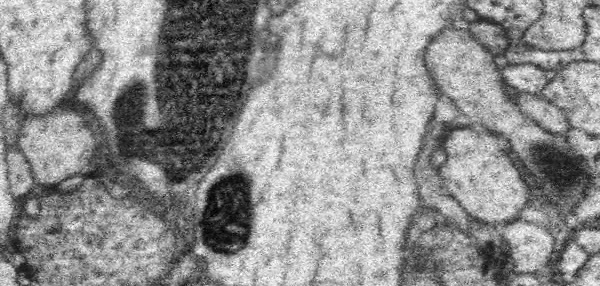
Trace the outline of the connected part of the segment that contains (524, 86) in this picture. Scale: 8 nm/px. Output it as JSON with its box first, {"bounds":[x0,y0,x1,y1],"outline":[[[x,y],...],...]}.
{"bounds":[499,65,549,95],"outline":[[[517,65],[499,68],[503,83],[509,88],[514,87],[522,94],[540,95],[543,87],[549,82],[545,72],[536,65]]]}

